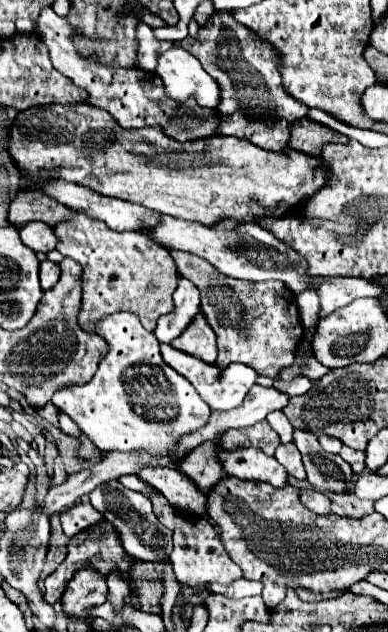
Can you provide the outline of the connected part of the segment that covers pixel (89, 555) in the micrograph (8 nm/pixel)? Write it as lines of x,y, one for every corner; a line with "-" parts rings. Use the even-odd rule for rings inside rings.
102,522
102,524
98,524
98,526
92,526
92,528
88,528
88,530
80,532
80,534
76,534
76,536
70,540
66,560
56,568
56,572
54,572
54,574
50,574
50,576
44,580
44,586
46,586
44,600
46,600
48,604
52,604
52,606
54,606
54,604
60,600
60,596
62,596
62,592
64,592
64,588
66,588
68,580
70,580
70,578
74,576
74,572
76,572
76,570
80,570
84,564
92,564
92,566
96,566
104,576
108,576
108,572
110,572
110,570
118,568
118,570
124,574
124,578
130,582
130,576
128,576
128,572
130,572
128,554
124,552
122,542
120,542
118,534
114,532
112,524

